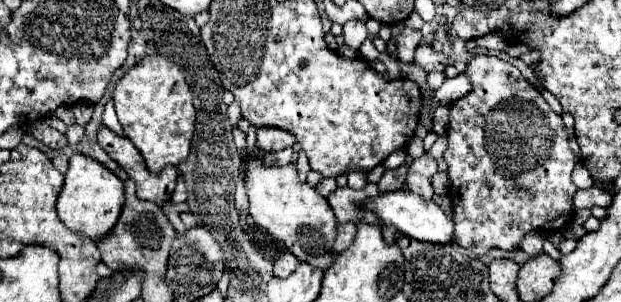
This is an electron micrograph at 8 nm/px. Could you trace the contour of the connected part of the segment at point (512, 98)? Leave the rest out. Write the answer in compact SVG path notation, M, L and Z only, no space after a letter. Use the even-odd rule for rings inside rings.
M473 56L465 74L473 88L449 106L449 146L443 156L451 178L455 242L473 254L485 254L491 248L517 248L529 230L561 230L563 226L569 226L571 200L577 192L577 186L571 182L575 154L569 148L569 136L559 114L549 108L541 92L531 86L515 66L497 56Z

